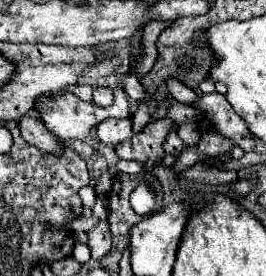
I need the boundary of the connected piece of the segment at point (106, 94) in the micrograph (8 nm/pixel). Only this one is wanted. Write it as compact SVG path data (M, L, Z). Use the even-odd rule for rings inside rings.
M96 87L94 89L94 105L110 107L112 105L112 89L110 87Z

